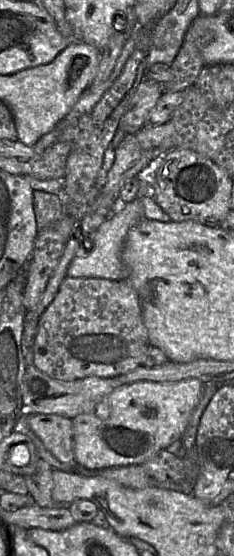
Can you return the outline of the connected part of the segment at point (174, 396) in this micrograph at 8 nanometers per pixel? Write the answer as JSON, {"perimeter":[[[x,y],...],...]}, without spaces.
{"perimeter":[[[197,378],[138,381],[122,385],[103,398],[95,410],[72,418],[74,456],[87,469],[143,464],[184,434],[205,384]]]}

